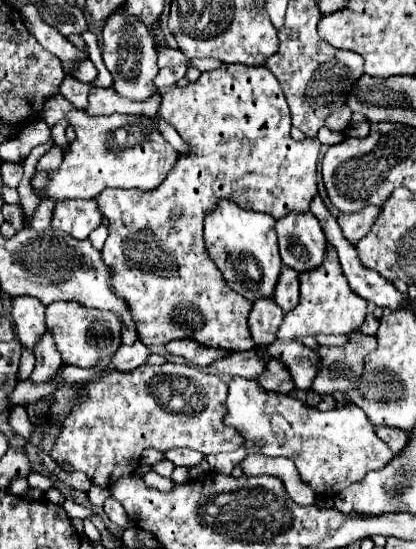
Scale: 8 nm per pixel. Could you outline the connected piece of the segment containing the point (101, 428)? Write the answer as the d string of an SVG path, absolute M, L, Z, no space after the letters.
M140 365L130 373L114 371L108 377L92 383L86 387L88 399L78 405L70 401L76 399L76 385L64 383L60 385L56 395L56 405L48 417L62 417L62 433L56 439L56 445L50 457L58 463L68 463L76 471L84 471L94 485L110 487L116 479L124 475L132 475L140 463L140 455L148 447L156 447L158 451L176 449L176 447L190 447L200 451L202 455L222 453L222 451L236 451L244 439L240 439L238 431L226 427L222 423L224 417L224 399L226 399L226 383L210 373L202 373L198 367L192 365Z

